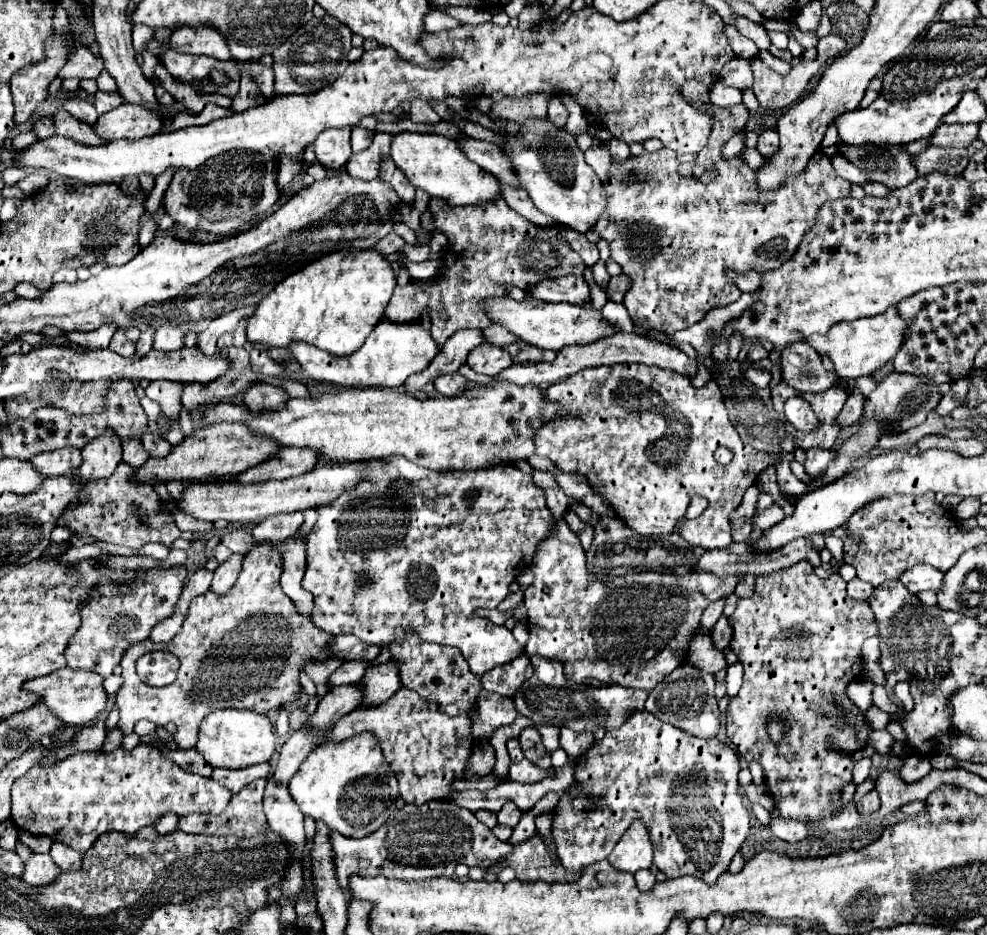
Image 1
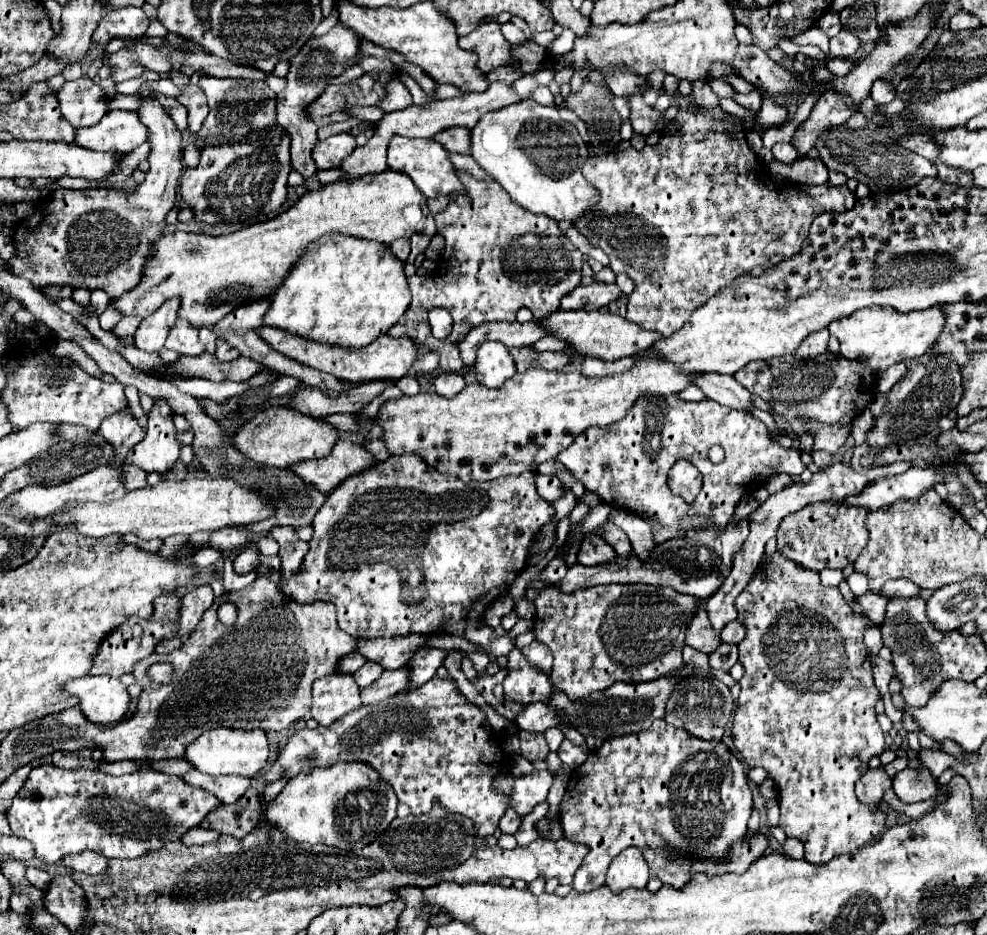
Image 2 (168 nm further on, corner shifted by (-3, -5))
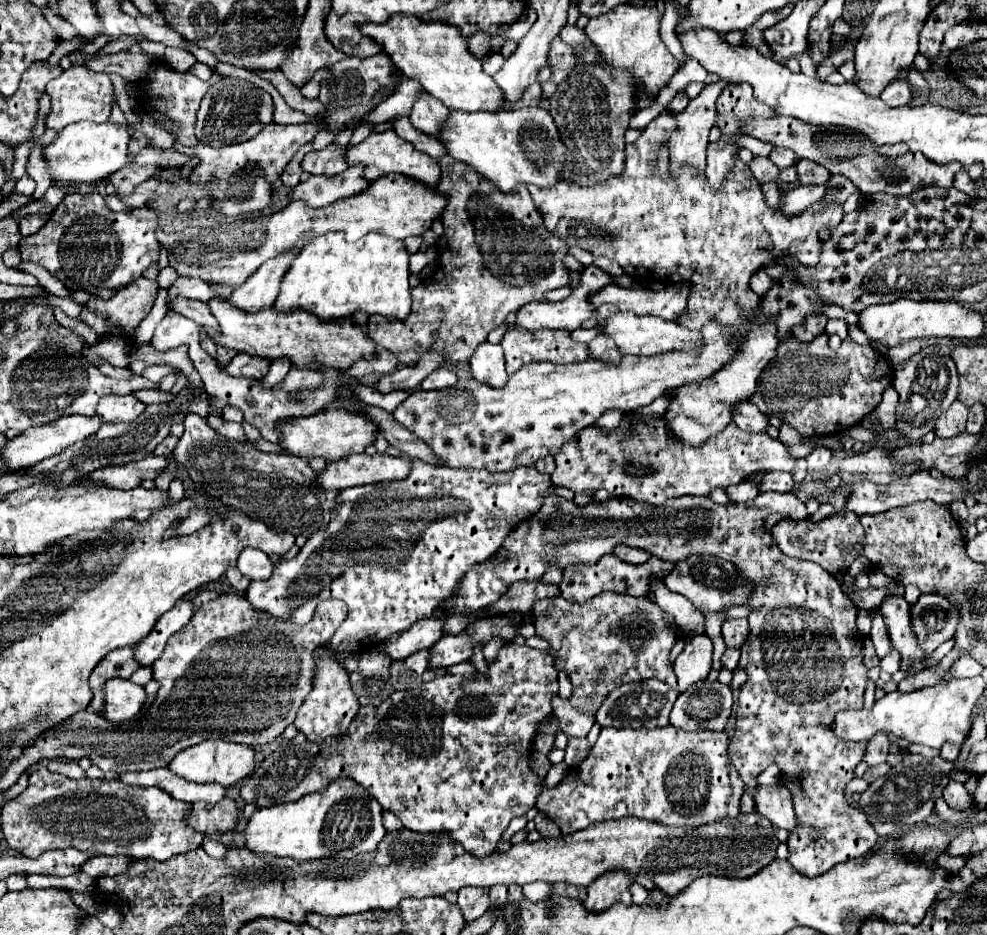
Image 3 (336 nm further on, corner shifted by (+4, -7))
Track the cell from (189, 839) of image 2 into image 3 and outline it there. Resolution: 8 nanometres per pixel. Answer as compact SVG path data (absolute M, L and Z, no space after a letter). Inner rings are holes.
M204 837L202 849L204 849L210 857L214 857L214 859L224 859L224 857L226 857L226 847L224 847L222 843L210 839L210 837Z

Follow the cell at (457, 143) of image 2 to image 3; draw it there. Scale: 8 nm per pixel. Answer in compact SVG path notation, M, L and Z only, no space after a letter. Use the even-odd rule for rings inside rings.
M422 93L412 107L410 121L422 133L426 133L430 137L440 137L440 129L442 129L444 121L448 119L448 113L450 113L450 109L444 103L436 101L436 97L432 97L428 93Z

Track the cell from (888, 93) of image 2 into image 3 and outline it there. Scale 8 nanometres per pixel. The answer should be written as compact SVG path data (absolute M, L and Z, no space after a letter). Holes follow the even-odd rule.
M894 81L892 85L888 85L888 89L884 89L884 93L880 93L880 99L886 105L902 107L902 105L906 105L912 99L910 85L906 81Z

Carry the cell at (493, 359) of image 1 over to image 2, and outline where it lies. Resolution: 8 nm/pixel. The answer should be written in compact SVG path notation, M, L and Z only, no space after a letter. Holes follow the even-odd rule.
M487 341L477 351L475 361L477 381L485 387L501 387L515 375L515 363L509 349L499 341Z

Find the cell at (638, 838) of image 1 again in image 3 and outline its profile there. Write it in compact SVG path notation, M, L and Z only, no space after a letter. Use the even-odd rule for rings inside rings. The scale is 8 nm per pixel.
M614 869L612 873L604 873L588 887L588 897L584 907L588 911L604 911L616 901L632 905L630 885L634 883L632 873L624 873L624 869Z

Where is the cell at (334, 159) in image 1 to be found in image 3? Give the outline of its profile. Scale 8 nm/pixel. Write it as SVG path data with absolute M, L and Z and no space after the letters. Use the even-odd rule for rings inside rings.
M330 143L320 151L310 151L302 161L302 169L312 175L338 175L348 169L348 161L344 161L346 151L348 149L338 143Z

